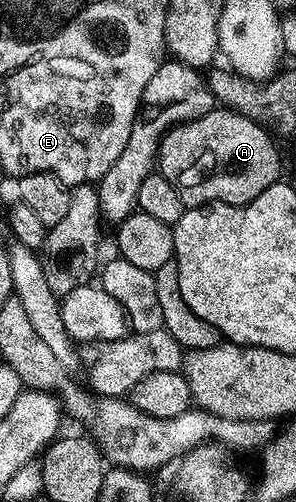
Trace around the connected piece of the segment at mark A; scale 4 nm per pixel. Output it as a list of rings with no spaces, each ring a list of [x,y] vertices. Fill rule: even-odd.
[[[216,107],[192,121],[172,125],[157,141],[157,171],[175,188],[185,207],[248,205],[265,187],[280,180],[279,153],[262,124],[232,109]]]

